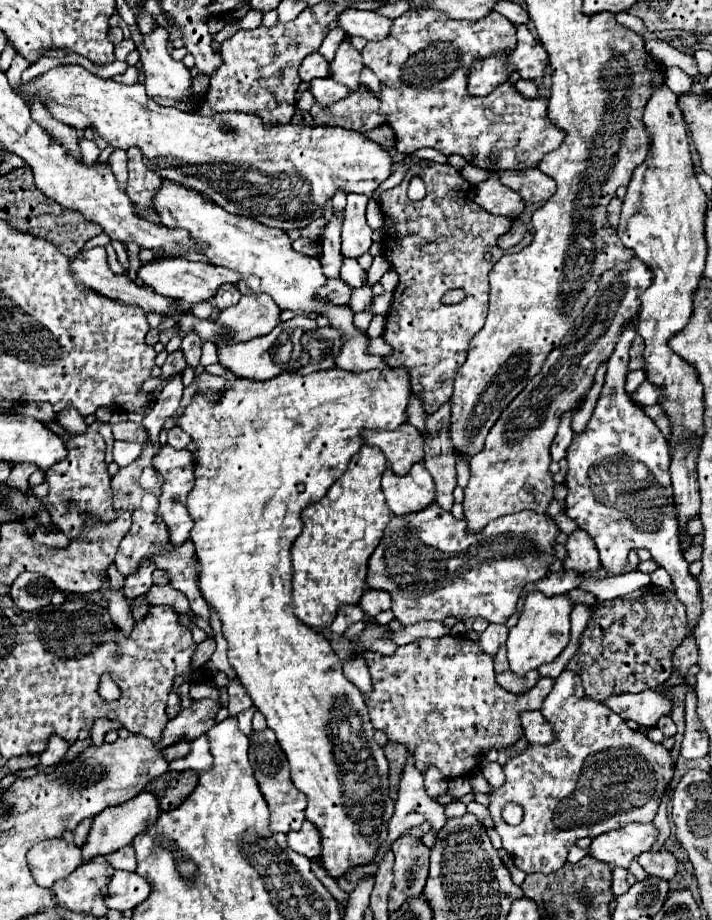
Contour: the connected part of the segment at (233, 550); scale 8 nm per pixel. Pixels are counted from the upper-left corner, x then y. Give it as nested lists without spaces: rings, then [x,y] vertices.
[[[404,367],[396,369],[372,369],[372,371],[344,371],[344,369],[330,369],[330,371],[320,371],[320,373],[310,373],[310,375],[278,375],[276,379],[270,381],[246,381],[246,379],[234,379],[234,385],[230,391],[224,393],[224,397],[212,405],[208,403],[206,395],[200,391],[192,397],[190,407],[184,411],[184,415],[178,419],[178,427],[182,427],[198,445],[196,457],[196,487],[188,495],[188,511],[194,519],[194,529],[192,529],[192,543],[196,547],[196,555],[202,563],[202,573],[200,573],[200,591],[204,599],[218,611],[222,619],[222,635],[228,641],[228,659],[230,665],[234,667],[238,679],[250,693],[256,709],[266,717],[268,727],[276,733],[278,743],[282,751],[286,753],[286,759],[290,763],[290,775],[292,783],[308,797],[308,807],[306,807],[306,819],[316,825],[322,841],[322,853],[320,861],[322,867],[326,869],[326,875],[332,879],[344,877],[352,867],[356,865],[368,865],[374,861],[380,845],[388,837],[388,819],[394,815],[394,801],[388,799],[388,761],[384,757],[382,747],[376,745],[374,741],[374,727],[368,719],[368,707],[364,703],[362,693],[354,683],[350,683],[342,675],[342,663],[338,655],[332,651],[330,643],[312,627],[300,623],[294,615],[292,609],[292,559],[290,559],[290,547],[296,541],[296,537],[302,533],[302,521],[300,521],[300,511],[324,497],[324,493],[332,487],[332,483],[344,473],[348,467],[350,459],[354,453],[360,451],[364,445],[362,431],[364,429],[396,429],[402,423],[408,421],[406,407],[408,399],[412,395],[410,389],[410,377]]]

